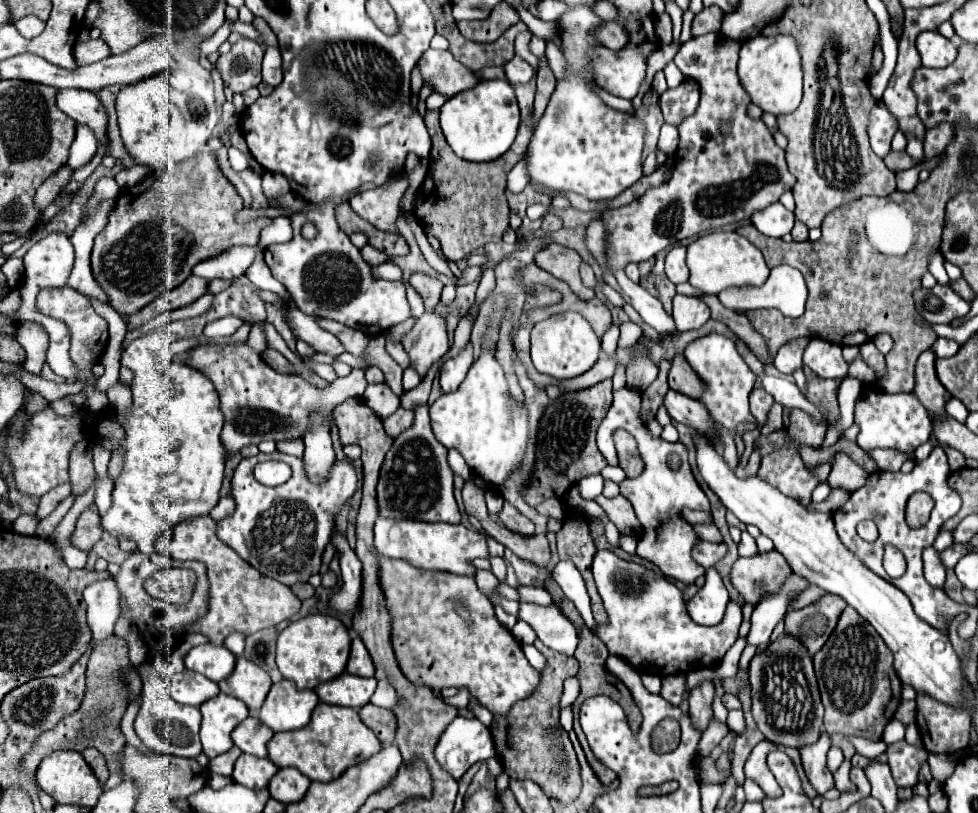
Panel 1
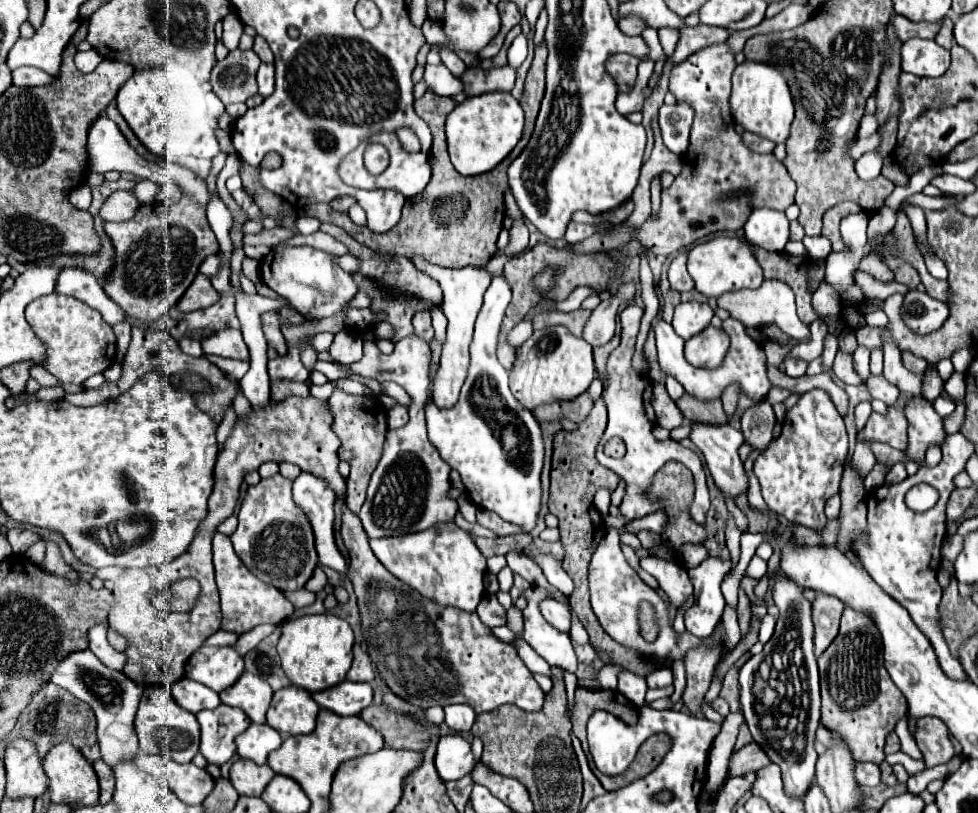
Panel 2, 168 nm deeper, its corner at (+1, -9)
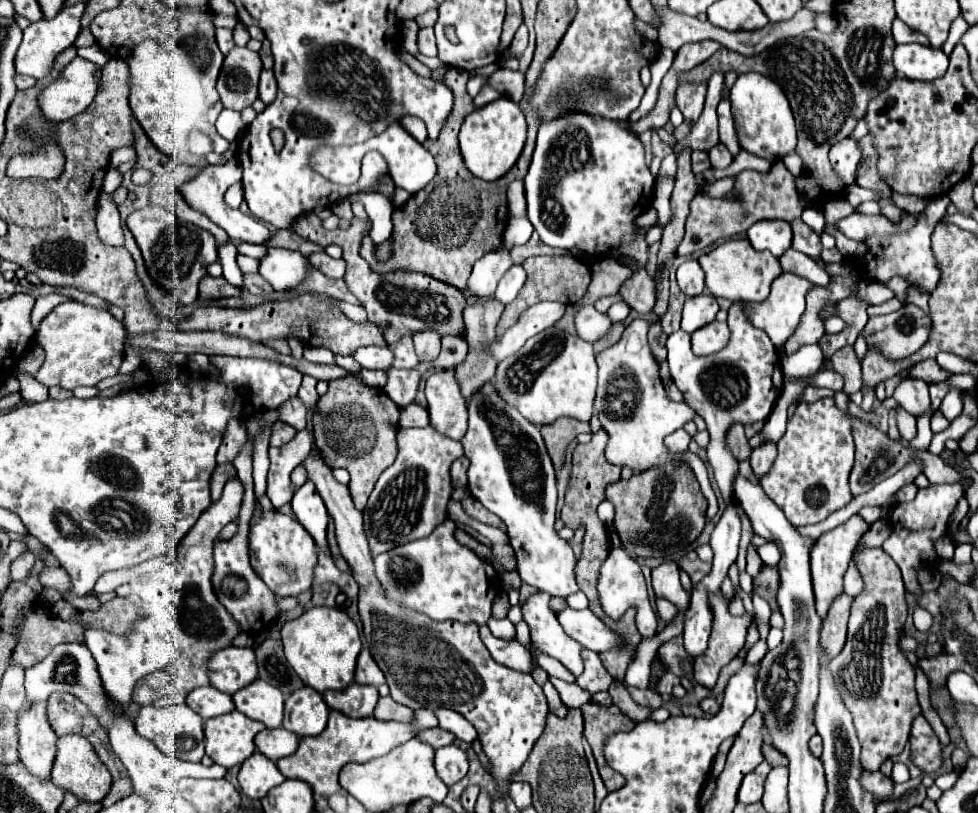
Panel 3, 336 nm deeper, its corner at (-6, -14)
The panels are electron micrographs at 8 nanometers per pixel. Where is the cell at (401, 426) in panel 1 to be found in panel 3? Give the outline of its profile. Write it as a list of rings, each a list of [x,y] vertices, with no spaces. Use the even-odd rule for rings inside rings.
[[[408,404],[400,408],[400,426],[402,428],[412,428],[412,426],[428,426],[428,410],[418,406],[418,404]]]

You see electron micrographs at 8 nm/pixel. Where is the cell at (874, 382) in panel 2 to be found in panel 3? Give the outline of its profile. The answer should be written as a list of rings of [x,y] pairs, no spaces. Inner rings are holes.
[[[896,406],[896,424],[906,442],[916,436],[916,418],[906,410],[902,410],[902,406]]]

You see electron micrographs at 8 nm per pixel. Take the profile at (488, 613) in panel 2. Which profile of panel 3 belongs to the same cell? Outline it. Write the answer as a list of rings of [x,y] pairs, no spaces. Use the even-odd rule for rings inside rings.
[[[490,618],[490,620],[488,620],[488,628],[490,628],[490,632],[492,632],[494,636],[498,636],[498,638],[506,638],[506,640],[514,638],[514,634],[516,634],[514,624],[512,624],[508,618],[502,618],[502,620],[498,620],[498,618]]]

